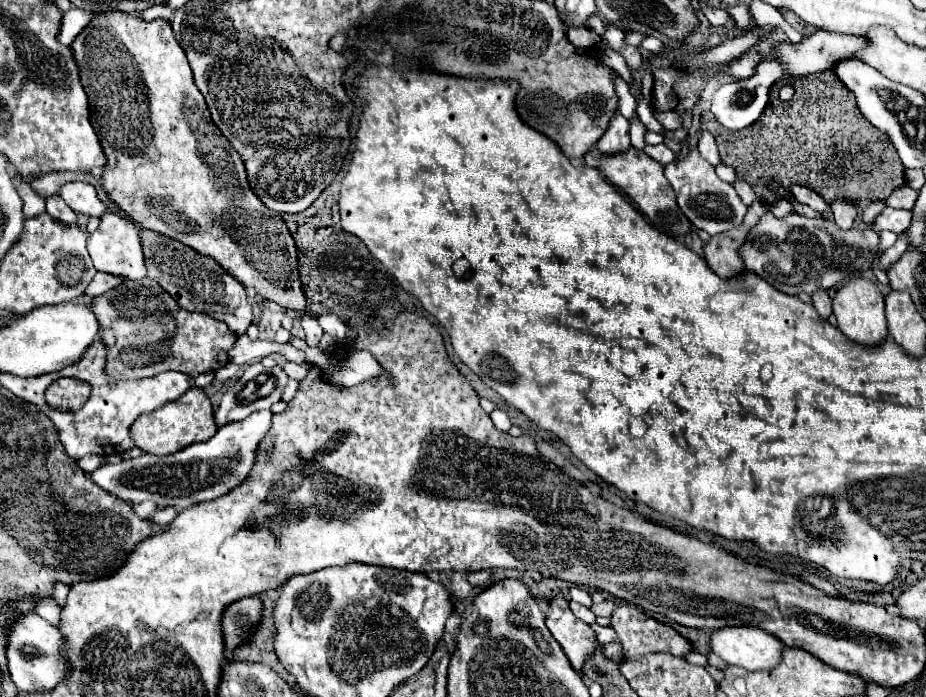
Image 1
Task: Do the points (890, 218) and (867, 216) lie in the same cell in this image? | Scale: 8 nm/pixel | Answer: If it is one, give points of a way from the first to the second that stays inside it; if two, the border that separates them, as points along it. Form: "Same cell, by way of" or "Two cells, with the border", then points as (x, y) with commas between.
Two cells, with the border (871, 228), (873, 222), (875, 221), (876, 215), (879, 215), (881, 213), (881, 210), (885, 207), (885, 204)

